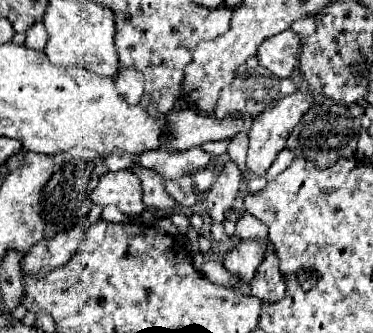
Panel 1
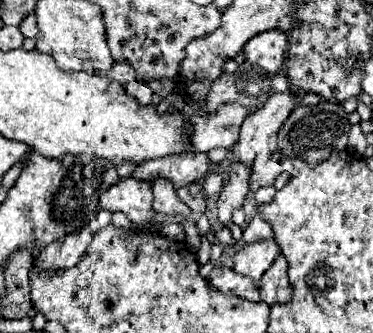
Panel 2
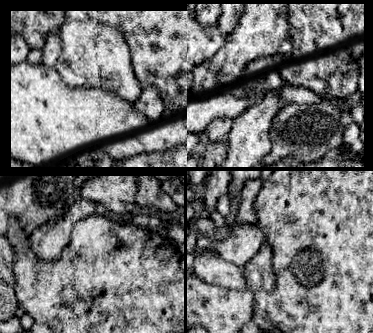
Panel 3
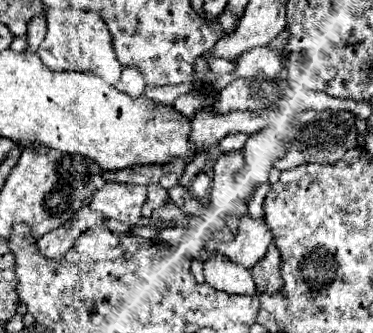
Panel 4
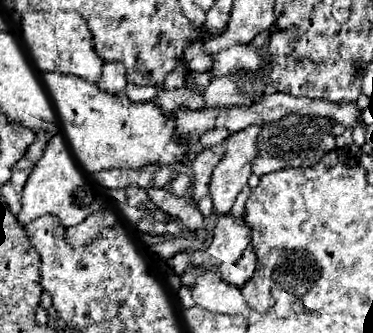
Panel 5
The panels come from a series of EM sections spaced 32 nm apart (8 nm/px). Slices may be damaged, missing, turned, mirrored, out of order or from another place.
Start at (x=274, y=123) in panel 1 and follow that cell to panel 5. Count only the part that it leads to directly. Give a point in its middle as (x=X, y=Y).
(x=233, y=175)

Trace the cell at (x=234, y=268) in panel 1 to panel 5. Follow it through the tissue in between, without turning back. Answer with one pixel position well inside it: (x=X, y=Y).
(x=231, y=237)

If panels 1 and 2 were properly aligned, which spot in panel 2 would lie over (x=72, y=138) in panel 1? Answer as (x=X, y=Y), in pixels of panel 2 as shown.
(x=81, y=143)

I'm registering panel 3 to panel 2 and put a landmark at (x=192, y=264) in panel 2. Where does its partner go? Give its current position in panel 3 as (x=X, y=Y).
(x=175, y=255)

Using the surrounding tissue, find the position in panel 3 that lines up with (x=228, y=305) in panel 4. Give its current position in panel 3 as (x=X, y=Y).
(x=219, y=300)

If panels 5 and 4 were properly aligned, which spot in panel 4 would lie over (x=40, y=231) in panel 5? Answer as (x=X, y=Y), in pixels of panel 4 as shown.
(x=16, y=236)

